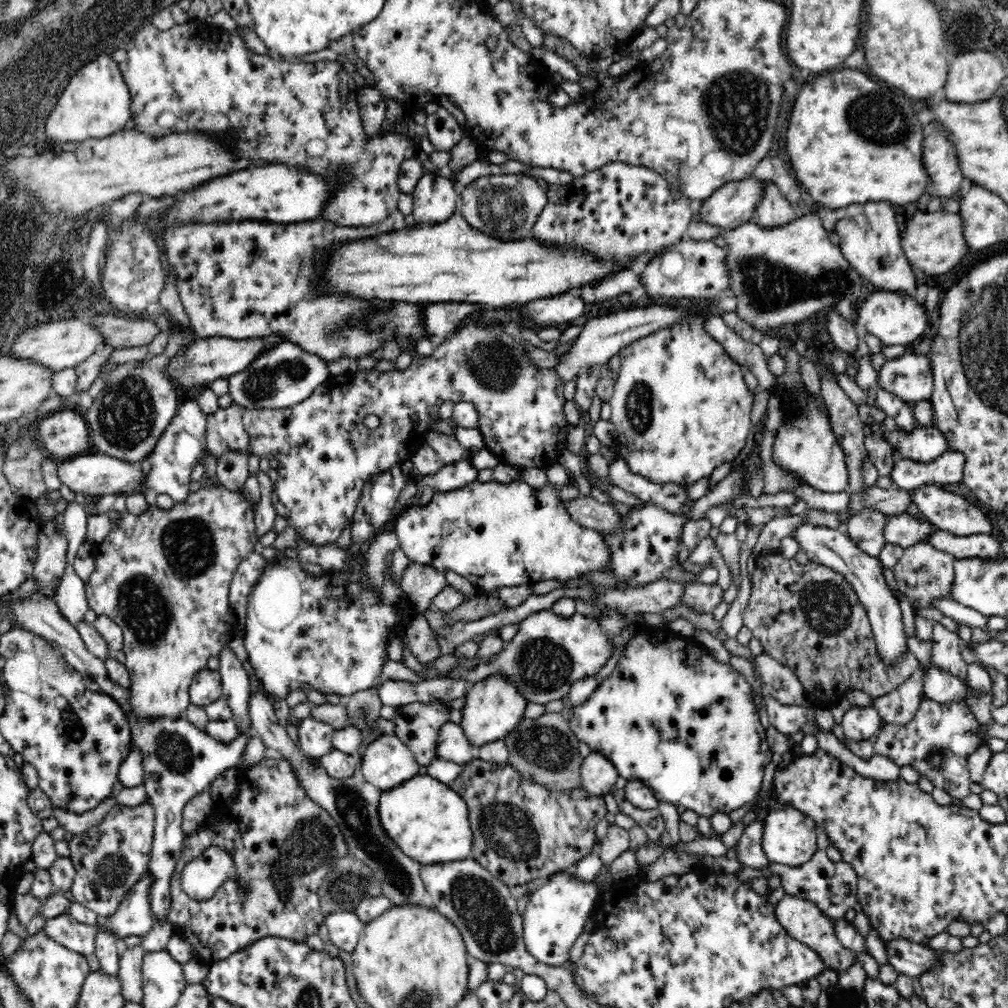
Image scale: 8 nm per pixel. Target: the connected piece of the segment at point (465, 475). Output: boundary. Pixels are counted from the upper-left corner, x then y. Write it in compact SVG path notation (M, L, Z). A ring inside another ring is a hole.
M467 454L458 462L444 465L436 474L424 476L423 483L424 486L434 487L436 491L448 492L476 481L478 472Z

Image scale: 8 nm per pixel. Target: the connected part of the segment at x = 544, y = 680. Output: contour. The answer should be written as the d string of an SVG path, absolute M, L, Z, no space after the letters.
M549 609L538 610L518 624L512 640L505 642L488 664L472 670L451 670L444 675L466 677L470 686L488 676L499 676L513 684L527 702L545 705L566 695L575 680L598 672L611 658L612 652L614 649L600 631L597 619L585 618L577 613L572 617L562 617Z

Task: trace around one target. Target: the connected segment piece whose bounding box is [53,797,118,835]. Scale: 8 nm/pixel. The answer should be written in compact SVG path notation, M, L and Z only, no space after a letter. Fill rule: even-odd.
M116 797L105 798L92 811L86 811L82 814L54 807L53 816L58 821L59 826L66 829L66 832L80 835L90 825L93 825L95 822L100 822L110 807L116 803L118 803Z

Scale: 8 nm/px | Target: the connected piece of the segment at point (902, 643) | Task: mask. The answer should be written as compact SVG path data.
M802 523L789 536L796 540L799 549L809 560L830 567L846 577L867 611L874 637L874 647L876 647L880 661L888 666L899 666L909 654L908 636L903 628L899 598L891 590L891 586L884 577L883 566L877 557L868 556L862 552L842 529Z

